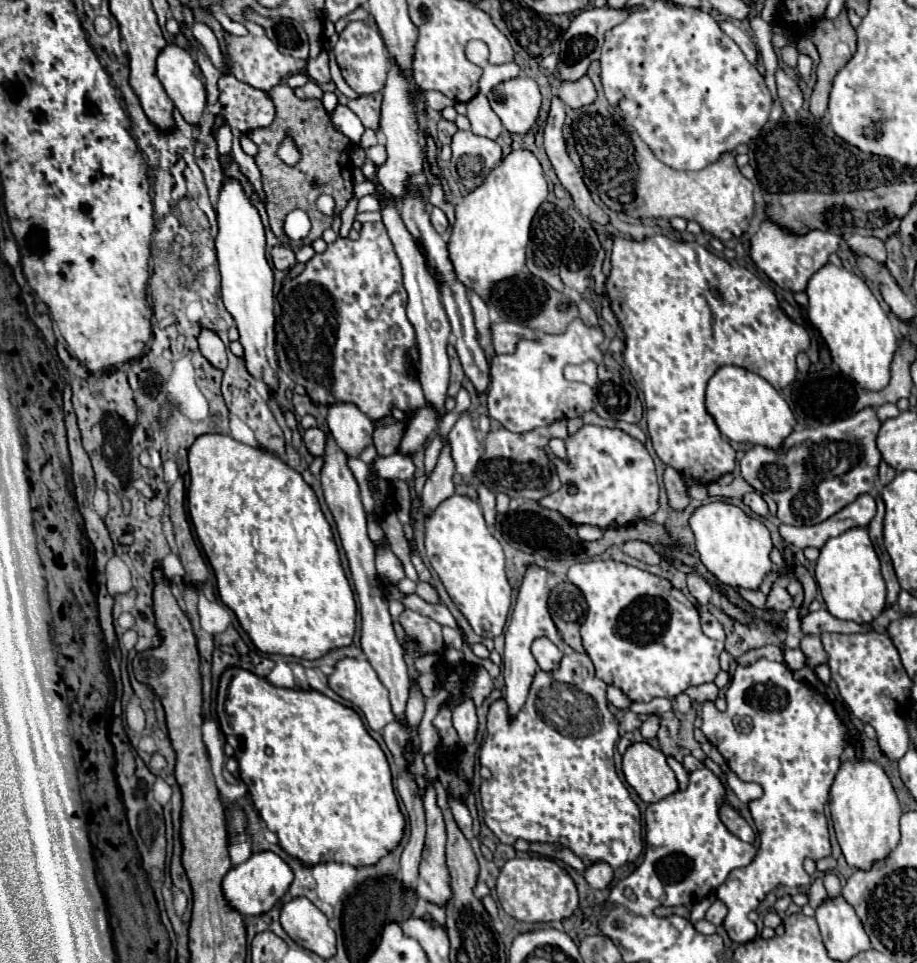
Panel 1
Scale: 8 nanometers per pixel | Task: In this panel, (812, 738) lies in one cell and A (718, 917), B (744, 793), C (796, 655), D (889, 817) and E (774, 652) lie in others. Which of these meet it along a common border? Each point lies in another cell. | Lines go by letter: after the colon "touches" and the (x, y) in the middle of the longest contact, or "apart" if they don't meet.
A: touches (725, 905)
B: touches (749, 782)
C: touches (788, 667)
D: touches (832, 781)
E: touches (758, 659)

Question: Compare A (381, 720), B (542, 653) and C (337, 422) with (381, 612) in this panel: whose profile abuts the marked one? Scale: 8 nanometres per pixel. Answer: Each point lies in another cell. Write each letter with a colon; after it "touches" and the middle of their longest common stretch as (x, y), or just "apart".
A: touches (384, 687)
B: apart
C: touches (337, 444)

